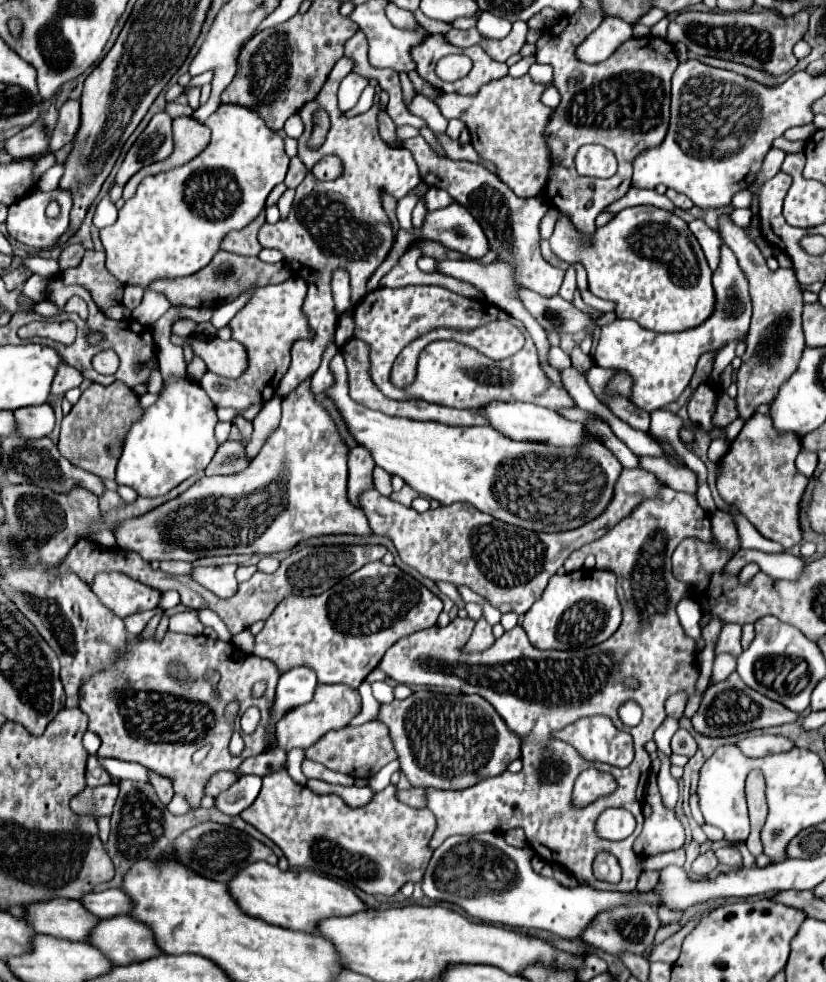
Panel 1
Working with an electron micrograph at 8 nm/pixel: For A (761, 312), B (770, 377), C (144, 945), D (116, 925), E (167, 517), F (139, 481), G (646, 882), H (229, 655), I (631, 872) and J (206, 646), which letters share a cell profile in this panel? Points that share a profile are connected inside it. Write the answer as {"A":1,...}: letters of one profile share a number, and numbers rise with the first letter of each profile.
{"A":1,"B":1,"C":2,"D":2,"E":3,"F":4,"G":5,"H":6,"I":7,"J":6}

